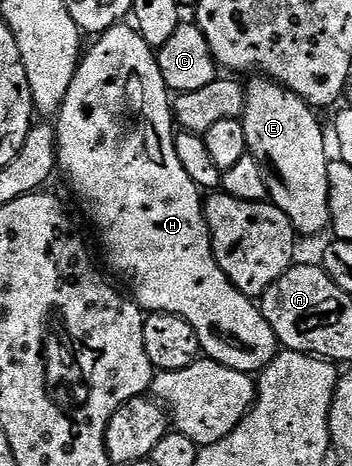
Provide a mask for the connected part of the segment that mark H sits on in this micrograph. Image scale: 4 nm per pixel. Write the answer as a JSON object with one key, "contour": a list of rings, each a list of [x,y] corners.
{"contour":[[[119,24],[108,28],[104,33],[97,35],[93,42],[94,47],[90,51],[87,49],[81,55],[78,70],[68,88],[68,96],[64,96],[62,109],[56,115],[57,169],[61,172],[63,170],[70,177],[70,186],[74,189],[75,196],[82,201],[82,206],[86,209],[91,224],[98,229],[98,238],[102,241],[102,250],[106,253],[107,264],[126,281],[133,301],[137,302],[143,311],[156,314],[175,314],[188,320],[188,324],[192,324],[198,337],[201,353],[209,361],[224,364],[224,368],[232,368],[236,372],[244,372],[251,376],[257,375],[265,370],[269,362],[278,355],[280,343],[278,337],[272,332],[268,320],[264,320],[255,299],[240,293],[228,280],[228,276],[224,276],[220,264],[216,264],[214,249],[210,243],[210,229],[206,227],[203,191],[199,190],[198,185],[192,180],[192,176],[188,176],[188,172],[184,172],[184,164],[180,164],[180,156],[176,156],[176,144],[174,143],[176,123],[172,109],[172,94],[166,89],[164,76],[160,76],[155,51],[130,24]]]}

